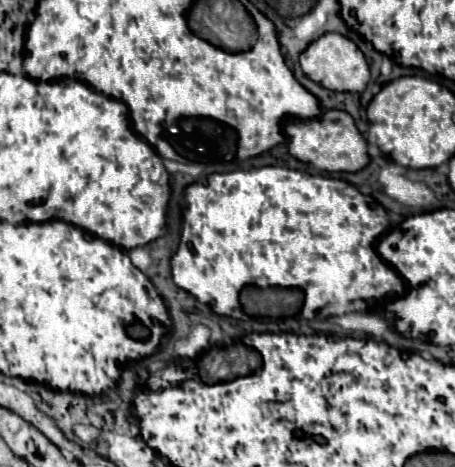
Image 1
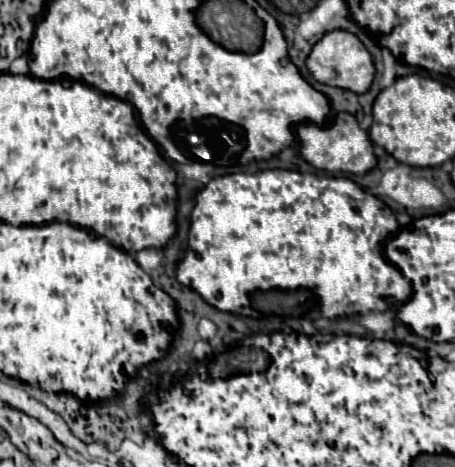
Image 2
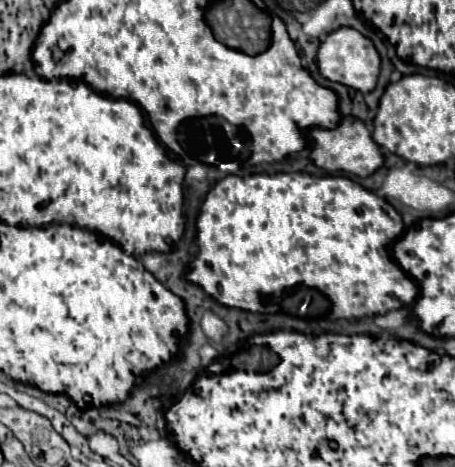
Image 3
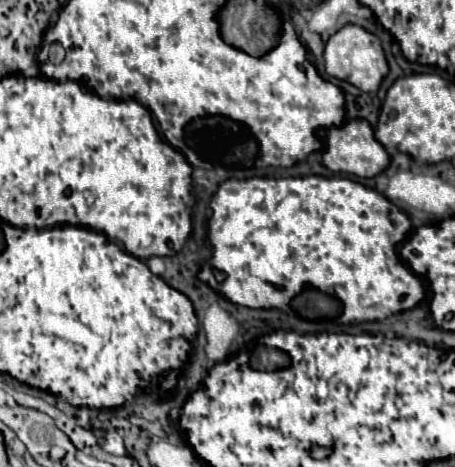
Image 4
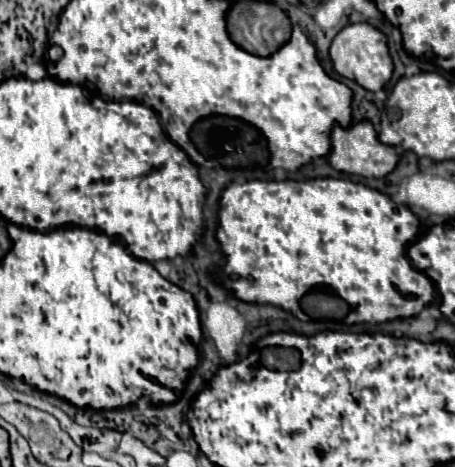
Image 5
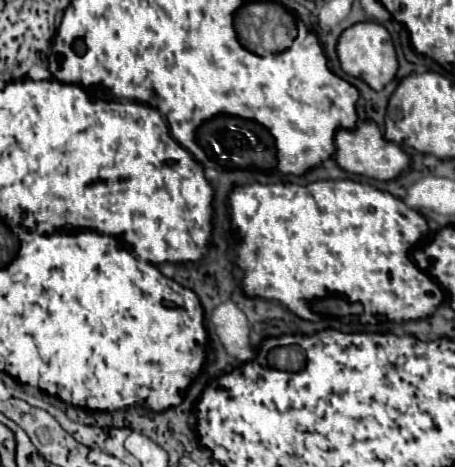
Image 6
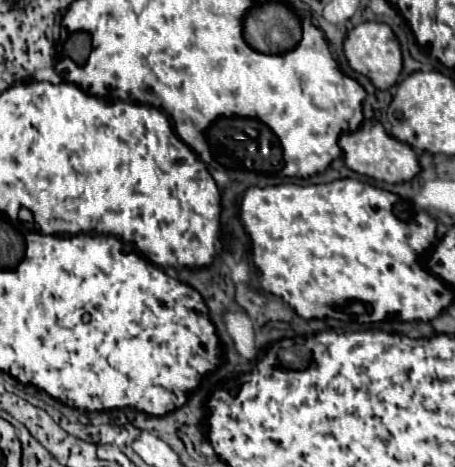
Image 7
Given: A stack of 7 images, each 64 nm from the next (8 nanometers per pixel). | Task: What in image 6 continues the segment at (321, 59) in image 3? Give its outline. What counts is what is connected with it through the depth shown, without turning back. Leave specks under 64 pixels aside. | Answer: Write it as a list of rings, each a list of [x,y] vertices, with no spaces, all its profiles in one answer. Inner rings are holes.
[[[360,22],[360,24],[346,28],[340,34],[340,40],[336,44],[336,54],[340,60],[340,68],[346,74],[364,80],[372,90],[382,90],[394,78],[394,74],[398,70],[394,46],[390,50],[390,34],[386,32],[384,26],[380,26],[376,22]]]

